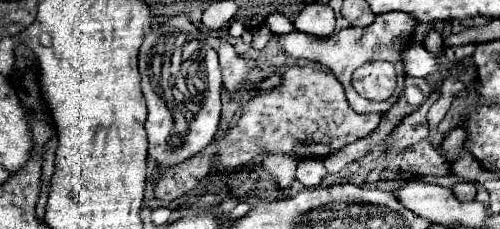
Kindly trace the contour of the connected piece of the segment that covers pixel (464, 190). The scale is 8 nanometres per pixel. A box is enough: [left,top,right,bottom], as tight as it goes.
[451,182,477,200]

